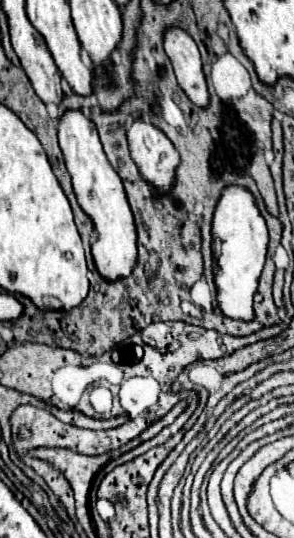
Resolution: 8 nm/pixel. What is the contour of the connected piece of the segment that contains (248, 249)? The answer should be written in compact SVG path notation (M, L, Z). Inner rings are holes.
M228 186L222 192L222 198L214 212L214 280L218 288L218 306L220 312L234 320L252 322L254 308L252 296L258 288L258 278L264 268L266 248L268 248L268 228L260 210L254 204L254 196L240 186Z

